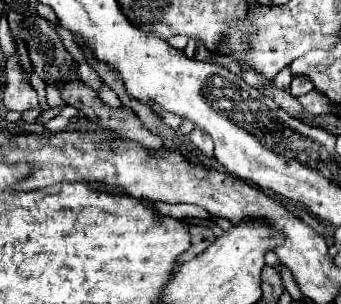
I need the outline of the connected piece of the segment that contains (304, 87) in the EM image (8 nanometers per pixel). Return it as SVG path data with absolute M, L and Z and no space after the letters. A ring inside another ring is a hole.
M293 77L293 83L291 83L291 87L289 87L289 91L291 91L295 97L305 95L305 93L309 93L311 89L313 89L313 83L311 83L307 77Z

